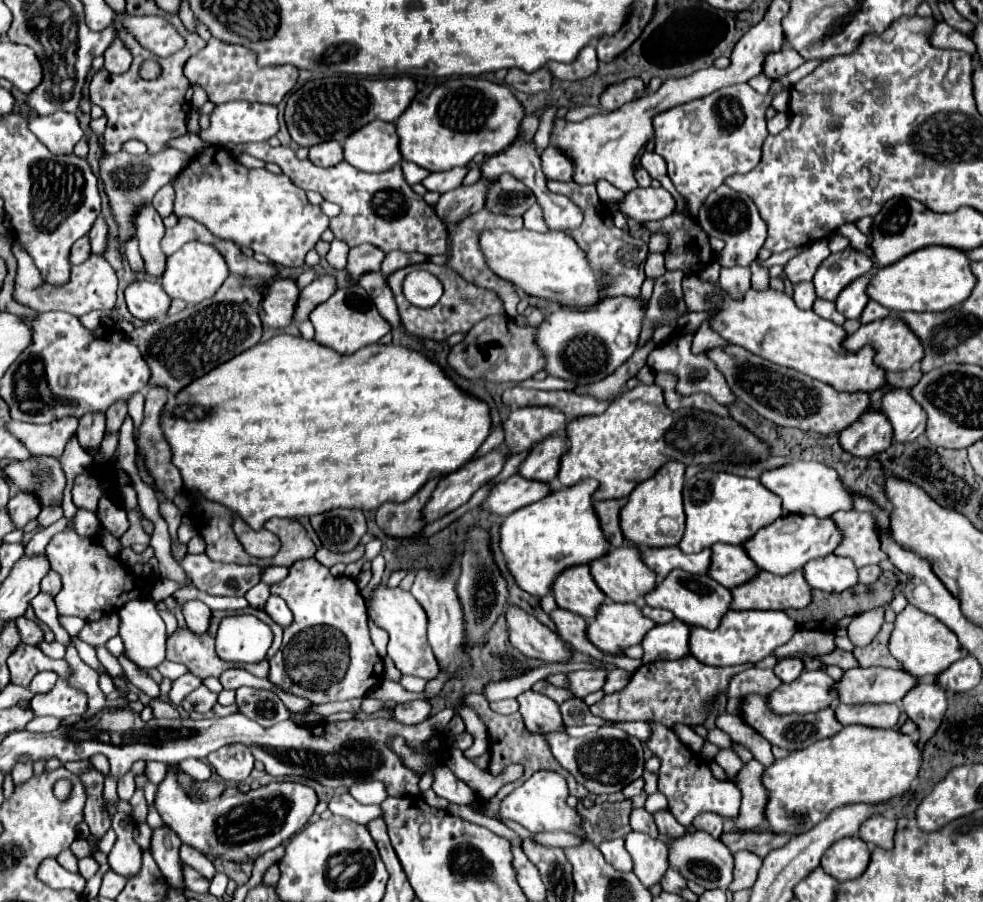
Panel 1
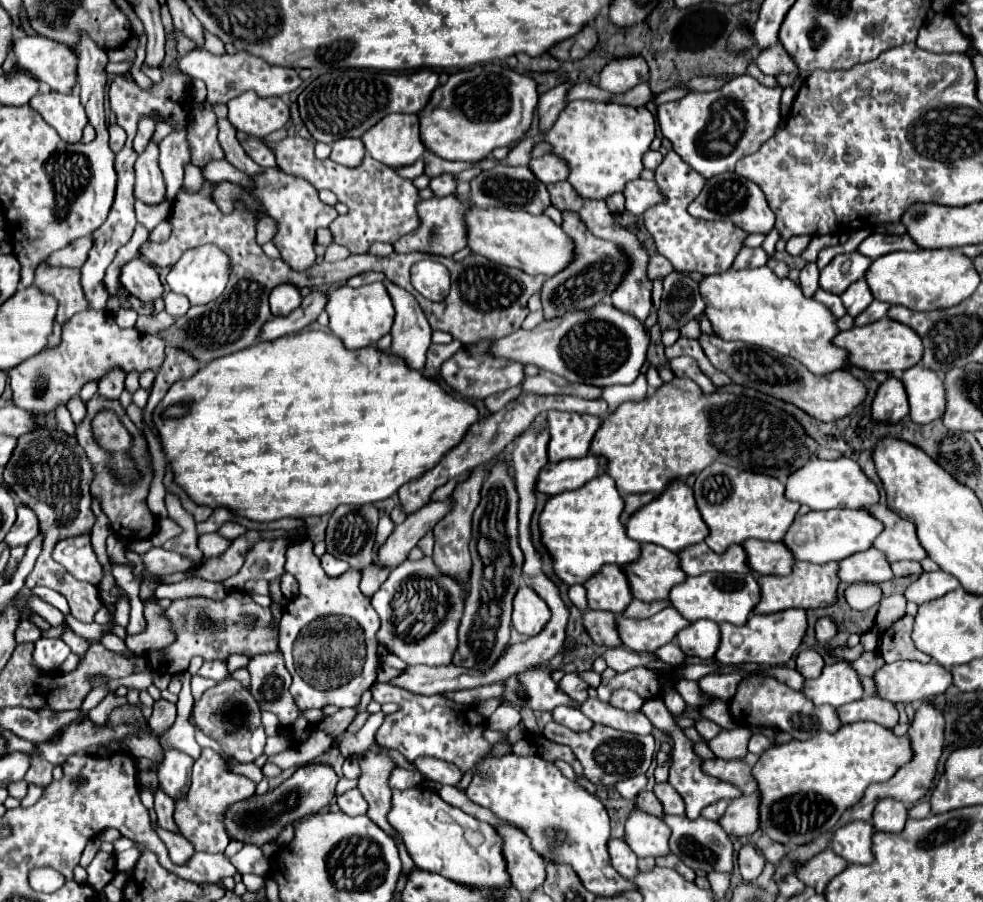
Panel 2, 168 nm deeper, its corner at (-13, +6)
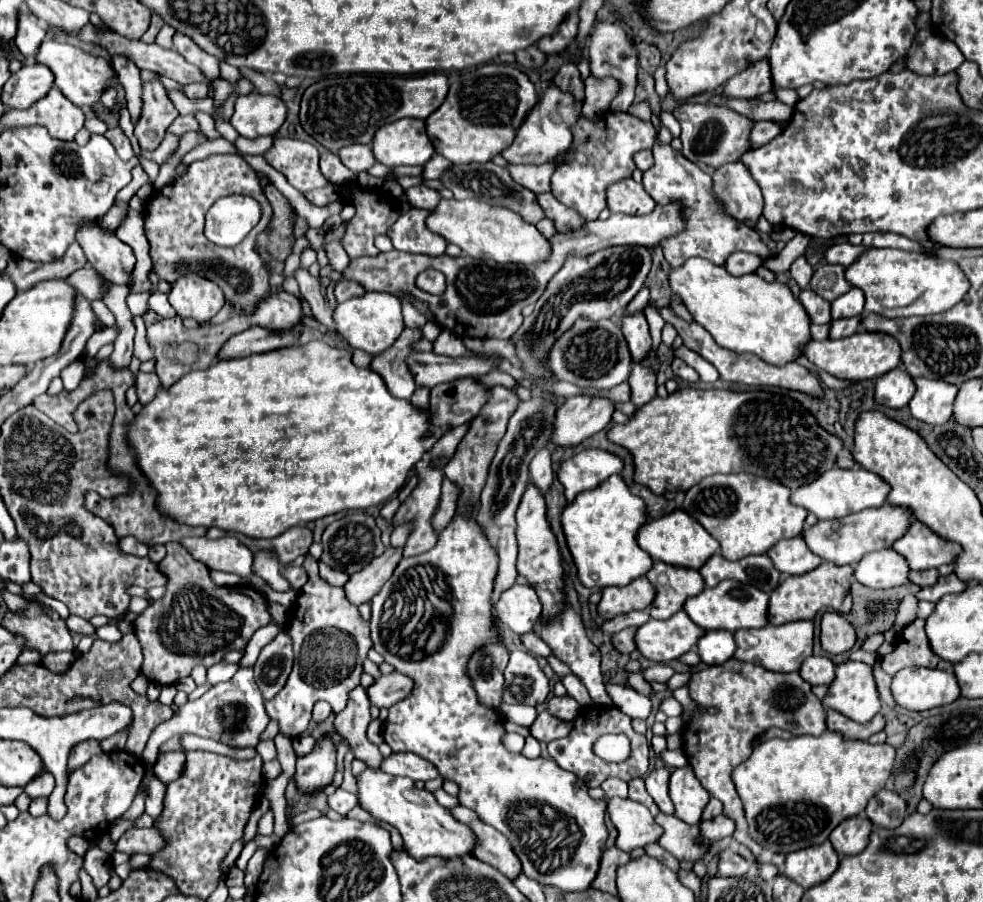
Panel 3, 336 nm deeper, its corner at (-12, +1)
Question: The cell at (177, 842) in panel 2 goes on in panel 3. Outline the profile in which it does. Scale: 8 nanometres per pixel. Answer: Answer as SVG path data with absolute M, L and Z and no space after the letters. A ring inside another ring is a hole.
M132 827L118 839L116 849L126 853L126 855L132 855L132 853L148 853L148 855L152 855L154 851L158 851L158 847L162 847L162 843L166 843L166 841L158 835L158 831Z

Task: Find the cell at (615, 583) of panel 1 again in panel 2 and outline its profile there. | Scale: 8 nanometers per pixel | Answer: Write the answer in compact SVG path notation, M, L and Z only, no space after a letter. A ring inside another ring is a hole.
M643 544L641 556L625 568L633 596L643 602L669 598L673 586L685 582L687 574L679 568L679 556L661 546Z

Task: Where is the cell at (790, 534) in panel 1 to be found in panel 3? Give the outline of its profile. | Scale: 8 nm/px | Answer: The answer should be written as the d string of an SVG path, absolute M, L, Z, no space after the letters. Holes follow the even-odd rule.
M884 503L878 509L864 509L854 515L846 515L842 519L834 521L818 521L812 529L804 529L802 539L824 561L838 563L838 565L856 565L866 553L878 551L878 549L888 549L892 547L894 539L900 539L906 529L910 527L910 511L902 507L892 507Z

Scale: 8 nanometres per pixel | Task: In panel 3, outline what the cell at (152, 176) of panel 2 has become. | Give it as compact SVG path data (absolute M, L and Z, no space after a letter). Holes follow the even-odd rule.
M160 79L142 81L142 117L134 127L134 135L144 151L154 151L164 139L168 125L178 117L178 111L166 97L166 89Z

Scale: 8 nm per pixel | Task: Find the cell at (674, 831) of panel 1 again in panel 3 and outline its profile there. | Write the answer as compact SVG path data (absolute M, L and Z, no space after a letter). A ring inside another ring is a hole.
M654 769L646 775L644 781L646 781L648 793L652 795L652 799L660 807L660 811L670 815L670 813L674 813L674 803L672 803L670 793L668 793L668 777L670 777L668 769Z

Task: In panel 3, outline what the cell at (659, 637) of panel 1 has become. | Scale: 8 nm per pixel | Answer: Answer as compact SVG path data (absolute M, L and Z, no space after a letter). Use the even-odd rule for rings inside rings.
M706 631L702 643L698 643L698 655L706 665L726 663L736 649L734 635L730 631Z

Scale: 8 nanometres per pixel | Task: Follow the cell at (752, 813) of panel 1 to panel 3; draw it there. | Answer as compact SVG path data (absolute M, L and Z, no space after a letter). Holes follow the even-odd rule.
M720 815L720 817L714 817L710 821L702 821L700 829L702 829L702 837L706 837L710 841L720 841L724 837L734 835L736 823L732 819L726 819L724 815Z

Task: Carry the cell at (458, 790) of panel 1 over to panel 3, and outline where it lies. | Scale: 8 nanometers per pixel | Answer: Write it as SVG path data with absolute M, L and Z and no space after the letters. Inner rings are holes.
M392 753L388 759L384 759L382 771L390 775L402 775L408 779L416 779L416 781L428 781L428 779L440 777L438 769L432 763L426 763L426 759L414 753Z

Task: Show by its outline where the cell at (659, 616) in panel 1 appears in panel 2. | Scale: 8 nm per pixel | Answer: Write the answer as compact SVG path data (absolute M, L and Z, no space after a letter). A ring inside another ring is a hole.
M633 600L633 602L621 612L621 616L625 616L625 618L647 618L647 616L657 614L657 612L663 610L665 606L669 606L669 600L663 600L663 602L643 602L643 600Z

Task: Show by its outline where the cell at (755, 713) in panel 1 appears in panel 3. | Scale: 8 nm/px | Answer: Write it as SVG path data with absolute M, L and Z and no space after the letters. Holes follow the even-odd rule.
M736 659L696 671L688 687L690 697L702 707L702 711L686 725L682 737L688 763L692 765L702 787L724 803L724 815L736 821L736 841L750 847L754 855L760 855L762 847L750 839L744 807L732 781L732 771L750 757L752 743L770 727L780 727L792 735L822 735L826 731L826 711L822 701L810 691L812 685L806 683L796 671L774 673L760 665ZM708 707L716 707L718 713L708 715Z

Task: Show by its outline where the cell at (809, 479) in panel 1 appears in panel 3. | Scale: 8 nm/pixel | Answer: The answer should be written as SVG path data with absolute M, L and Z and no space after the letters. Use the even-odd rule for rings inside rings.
M832 467L830 471L822 473L818 479L814 479L814 483L798 487L792 493L790 501L794 505L806 507L806 511L814 513L818 519L840 519L850 513L858 513L862 509L882 507L888 491L890 491L890 487L876 473L870 473L866 469Z

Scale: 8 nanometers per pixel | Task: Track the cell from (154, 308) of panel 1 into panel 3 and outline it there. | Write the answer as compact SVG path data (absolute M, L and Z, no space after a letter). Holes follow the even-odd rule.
M98 223L84 225L76 241L82 245L88 263L110 283L122 283L130 287L136 257L126 243L116 235L100 229Z

